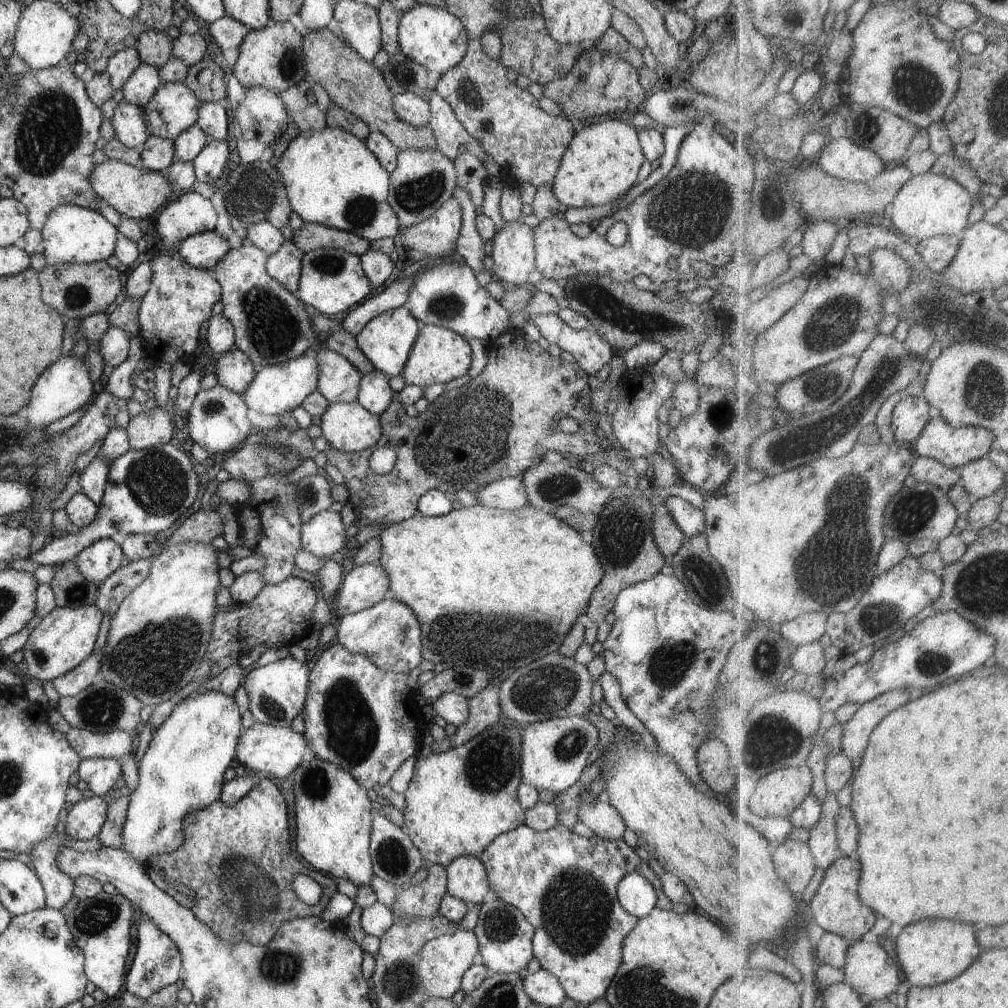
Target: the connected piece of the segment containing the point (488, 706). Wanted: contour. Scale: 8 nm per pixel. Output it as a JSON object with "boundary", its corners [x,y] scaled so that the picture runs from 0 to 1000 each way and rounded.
{"boundary":[[[489,677],[472,690],[468,691],[465,696],[466,710],[461,718],[454,720],[452,728],[444,732],[448,740],[457,740],[465,736],[470,730],[476,729],[482,722],[486,722],[496,716],[497,699],[495,698],[495,685],[497,682],[491,681]]]}

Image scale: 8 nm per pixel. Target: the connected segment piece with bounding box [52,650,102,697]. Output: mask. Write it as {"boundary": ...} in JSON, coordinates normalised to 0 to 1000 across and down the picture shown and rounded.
{"boundary":[[[97,645],[97,647],[87,651],[73,665],[54,673],[52,679],[60,691],[71,691],[81,687],[83,683],[88,683],[99,667],[99,655],[101,655],[101,647]]]}

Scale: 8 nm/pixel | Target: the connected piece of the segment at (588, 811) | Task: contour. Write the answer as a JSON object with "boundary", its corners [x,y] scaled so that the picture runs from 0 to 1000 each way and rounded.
{"boundary":[[[593,793],[589,798],[577,799],[573,805],[573,812],[589,824],[591,830],[599,833],[614,832],[621,823],[614,804],[607,798]]]}

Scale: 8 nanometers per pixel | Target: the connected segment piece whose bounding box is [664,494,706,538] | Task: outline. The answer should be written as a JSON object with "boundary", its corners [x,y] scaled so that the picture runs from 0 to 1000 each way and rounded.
{"boundary":[[[659,490],[659,496],[659,500],[663,503],[680,534],[687,534],[699,528],[700,514],[696,505],[687,502],[669,490],[665,492]]]}

